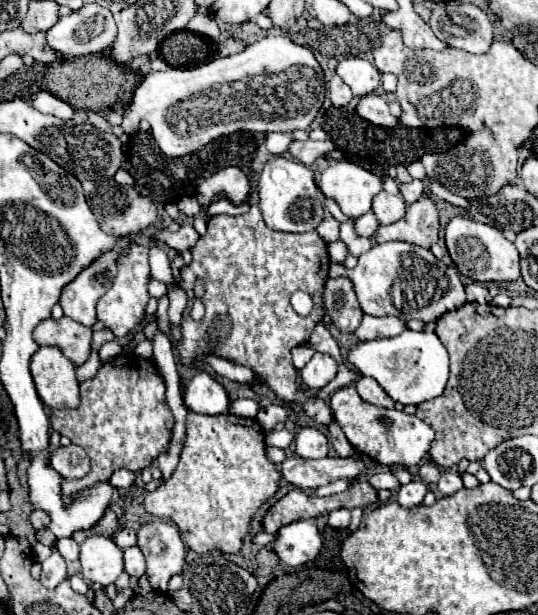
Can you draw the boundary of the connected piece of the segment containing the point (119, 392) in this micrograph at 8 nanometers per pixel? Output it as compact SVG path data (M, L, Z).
M120 355L120 357L104 363L94 379L80 383L80 405L76 409L52 411L50 421L52 421L52 427L60 435L66 435L72 443L84 447L84 451L90 455L90 461L92 461L92 469L86 477L75 480L62 479L62 493L64 493L65 503L72 501L72 493L88 489L98 481L108 481L110 475L118 467L126 467L134 473L146 469L154 459L158 459L160 453L168 451L172 427L174 427L172 425L172 411L168 409L166 399L164 399L164 379L158 373L154 363L140 359L138 355Z

